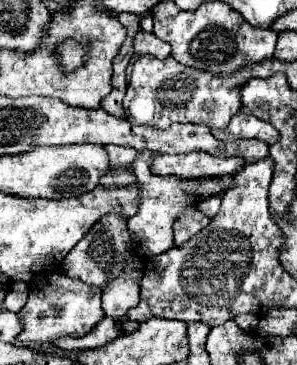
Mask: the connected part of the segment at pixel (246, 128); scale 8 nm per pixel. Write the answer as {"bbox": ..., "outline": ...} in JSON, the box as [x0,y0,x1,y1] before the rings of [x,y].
{"bbox":[212,112,278,144],"outline":[[[238,112],[236,116],[232,116],[230,124],[224,130],[212,128],[212,134],[222,142],[242,140],[242,138],[258,138],[266,144],[272,144],[278,140],[278,130],[272,124],[262,122],[256,116],[244,114],[244,112]]]}

